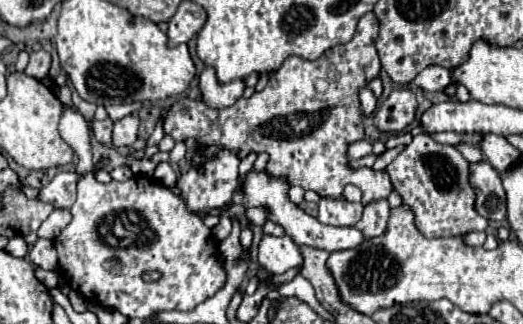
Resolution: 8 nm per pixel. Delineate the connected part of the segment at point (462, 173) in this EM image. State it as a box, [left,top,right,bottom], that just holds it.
[386,133,488,237]

